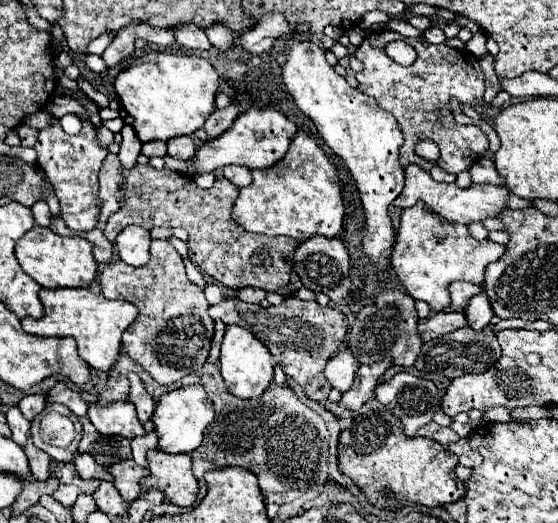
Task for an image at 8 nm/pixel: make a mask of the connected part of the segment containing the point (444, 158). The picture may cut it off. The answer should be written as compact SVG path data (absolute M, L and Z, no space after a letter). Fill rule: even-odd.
M390 30L370 32L364 38L364 42L356 48L354 56L364 64L362 72L353 72L347 57L339 59L338 63L346 69L348 74L356 76L358 86L366 96L372 96L384 110L390 110L390 114L394 114L394 118L398 120L400 130L404 134L404 144L400 148L402 166L408 166L412 162L424 170L430 170L434 166L432 162L426 162L424 158L418 158L414 154L414 146L424 138L430 138L438 144L438 148L440 148L438 166L442 166L446 172L450 172L454 176L468 170L470 164L474 164L474 160L478 160L488 150L486 134L474 124L466 124L466 126L456 124L452 118L450 106L448 106L452 96L456 96L458 102L470 104L470 106L474 106L478 102L478 98L482 96L484 76L482 76L482 68L480 68L476 56L468 54L466 50L448 48L446 44L428 44L426 46L420 38L404 38L402 34L390 32ZM400 38L418 52L418 58L412 66L396 64L384 50L384 46L388 42L400 40Z

